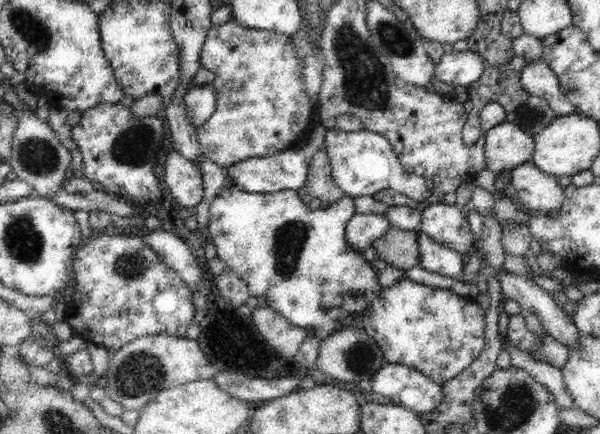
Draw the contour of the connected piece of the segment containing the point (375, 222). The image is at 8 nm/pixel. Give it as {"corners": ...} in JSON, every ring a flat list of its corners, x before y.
{"corners":[[355,214,345,228,347,243,358,252,366,250,391,227,383,214]]}

